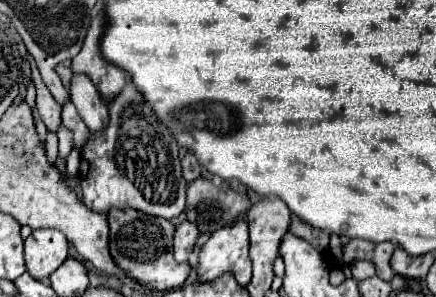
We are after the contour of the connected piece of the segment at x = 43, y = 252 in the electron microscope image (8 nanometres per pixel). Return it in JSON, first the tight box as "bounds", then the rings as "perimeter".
{"bounds":[25,230,69,280],"perimeter":[[[33,230],[25,240],[25,262],[27,272],[35,280],[51,276],[67,258],[69,242],[59,230]]]}

